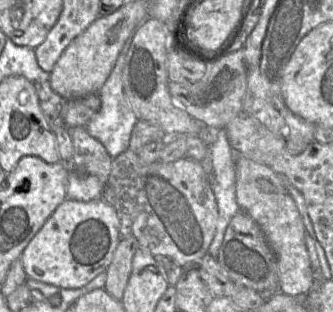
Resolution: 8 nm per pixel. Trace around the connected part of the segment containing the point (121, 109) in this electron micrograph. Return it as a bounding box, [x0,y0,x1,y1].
[86,40,138,159]

